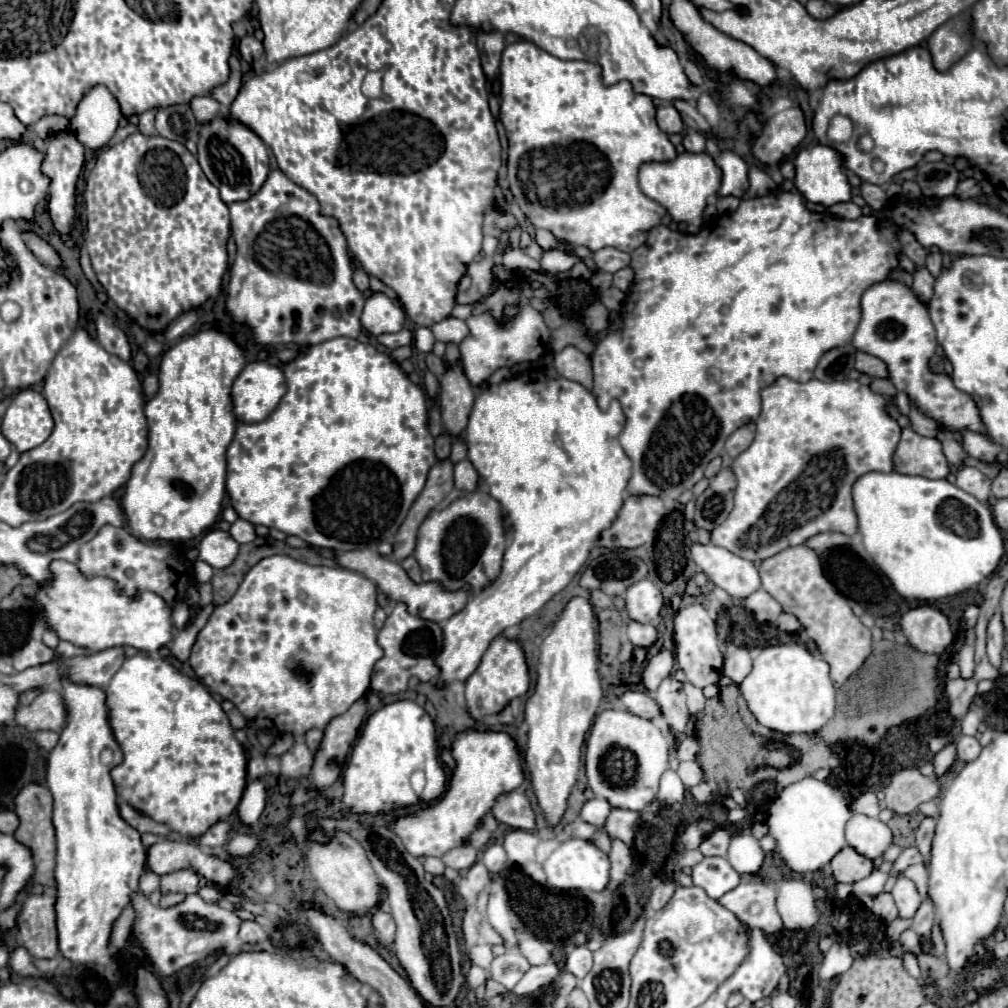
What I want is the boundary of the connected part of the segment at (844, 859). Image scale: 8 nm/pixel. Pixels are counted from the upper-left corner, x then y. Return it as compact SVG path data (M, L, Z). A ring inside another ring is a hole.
M844 847L840 853L834 855L834 859L830 861L834 879L838 883L856 883L864 877L868 877L874 869L872 859L866 859L864 855L858 855L858 851L854 851L854 847Z

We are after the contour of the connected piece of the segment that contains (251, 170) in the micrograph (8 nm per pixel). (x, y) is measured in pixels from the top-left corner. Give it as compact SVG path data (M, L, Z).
M220 115L202 127L198 141L198 161L208 181L218 187L226 205L252 197L264 185L270 173L270 157L262 139L242 123L228 121L226 115Z

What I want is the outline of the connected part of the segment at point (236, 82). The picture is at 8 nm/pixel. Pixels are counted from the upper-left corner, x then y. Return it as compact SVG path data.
M234 50L229 60L229 66L229 80L224 85L214 88L211 92L211 97L224 107L229 107L232 104L232 101L237 97L242 85L242 67L236 55L236 50Z

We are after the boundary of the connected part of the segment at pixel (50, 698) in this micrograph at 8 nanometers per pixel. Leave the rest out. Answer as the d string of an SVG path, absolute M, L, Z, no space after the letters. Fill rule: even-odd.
M52 689L38 693L32 705L20 705L16 709L16 723L28 731L48 729L60 733L66 725L66 707L62 703L62 695Z

